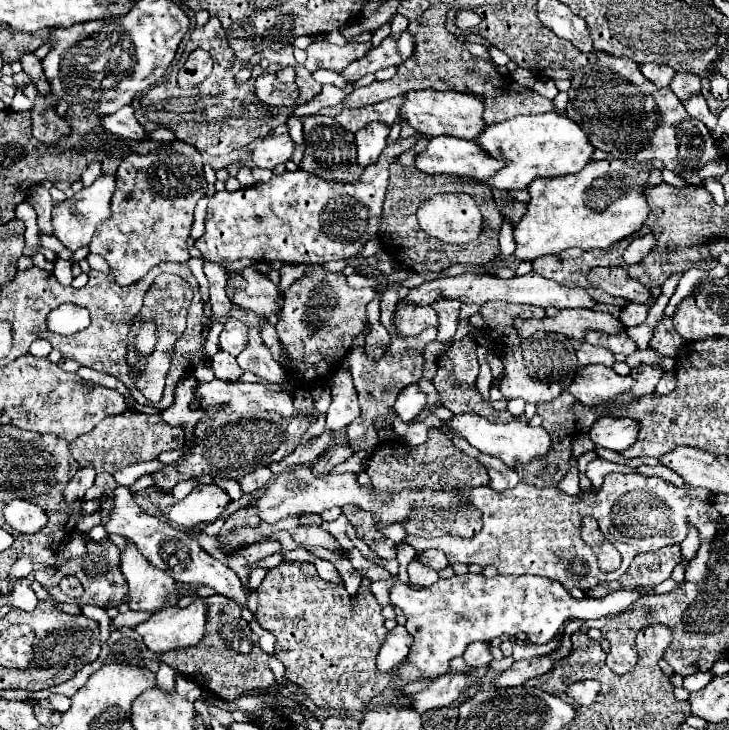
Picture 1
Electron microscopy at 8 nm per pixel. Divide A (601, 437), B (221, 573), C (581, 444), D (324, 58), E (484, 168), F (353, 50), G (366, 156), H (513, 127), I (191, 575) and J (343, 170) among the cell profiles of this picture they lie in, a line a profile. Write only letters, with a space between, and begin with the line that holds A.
A
B I
C
D F
E
G
H
J

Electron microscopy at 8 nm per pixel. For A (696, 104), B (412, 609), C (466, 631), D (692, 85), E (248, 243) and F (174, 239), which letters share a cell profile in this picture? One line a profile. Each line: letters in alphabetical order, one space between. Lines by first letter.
A
B C
D
E
F

